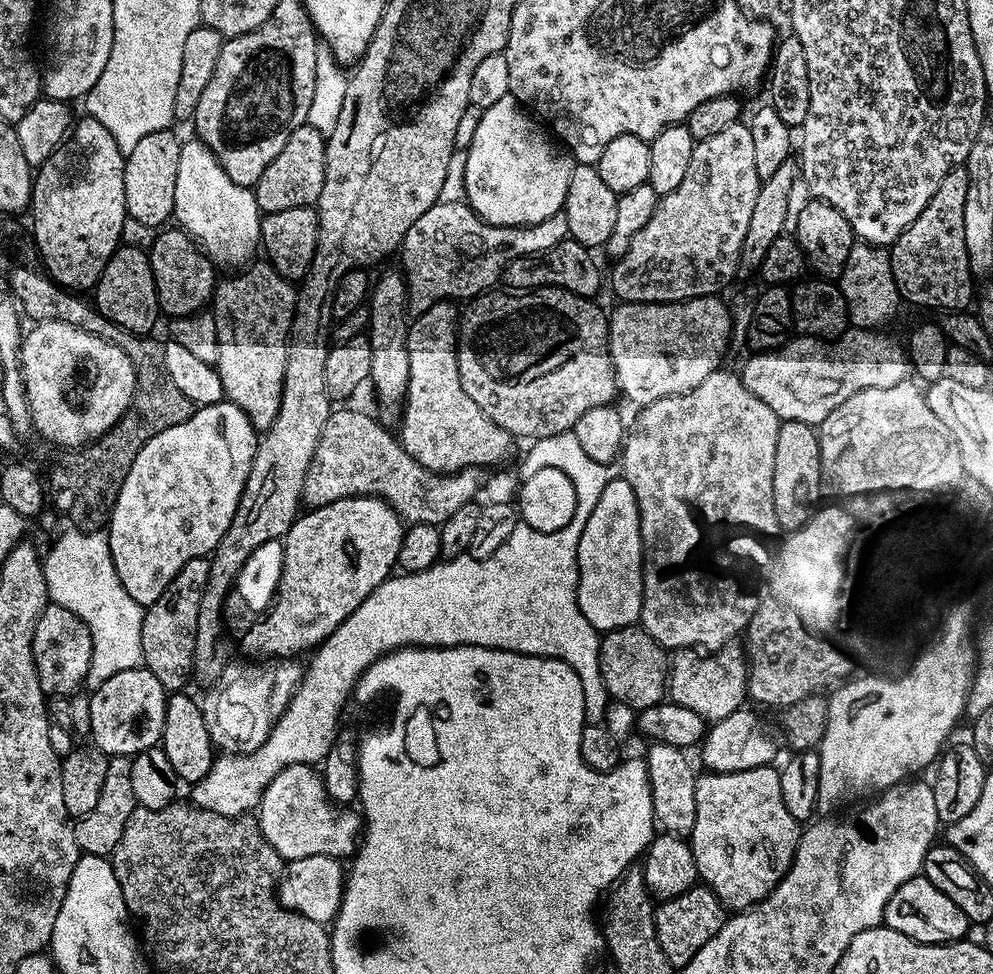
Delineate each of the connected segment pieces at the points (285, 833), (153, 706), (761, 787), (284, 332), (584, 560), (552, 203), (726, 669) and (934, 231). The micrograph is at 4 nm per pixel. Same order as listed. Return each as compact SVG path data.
M295 764L286 766L282 774L266 786L258 805L258 819L266 842L270 842L286 862L310 858L310 854L348 858L355 853L362 835L361 813L352 810L348 806L337 806L329 799L323 775L313 765Z
M146 667L122 670L114 678L102 682L88 696L90 702L90 740L101 748L108 757L137 756L142 750L155 748L160 744L166 714L166 693L162 682L150 674Z
M769 766L742 770L734 774L708 772L697 779L696 797L698 818L694 818L690 843L697 877L732 910L750 908L758 901L766 899L792 865L802 831L801 825L790 814L790 810L786 810L786 802L782 802L779 771Z
M249 263L243 270L229 275L232 276L229 280L221 279L217 283L210 301L210 311L216 319L220 343L214 367L222 378L222 390L227 403L238 406L238 410L250 418L257 433L263 434L272 425L274 418L278 418L278 406L282 402L282 378L286 374L286 346L296 305L296 288L293 281L282 278L282 274L278 274L272 264L256 263Z
M623 478L611 480L590 510L578 542L579 588L576 597L586 620L599 632L635 625L640 618L644 550L640 547L640 515L634 490Z
M511 94L483 109L479 116L472 141L466 145L466 203L487 224L507 228L537 224L561 211L574 167L571 155L554 143Z
M729 642L723 648L704 655L690 648L675 649L668 665L667 699L678 706L686 706L686 710L694 710L694 714L698 714L705 722L727 718L729 714L734 714L734 710L745 707L748 665L745 649L738 645Z
M964 166L950 170L942 178L942 186L934 198L926 202L926 210L906 226L906 230L890 246L890 266L894 282L905 301L920 308L944 308L964 310L973 303L974 277L967 260L965 239L966 192L970 178Z

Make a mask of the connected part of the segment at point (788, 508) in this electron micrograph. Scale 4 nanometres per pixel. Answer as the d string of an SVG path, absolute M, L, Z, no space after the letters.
M785 420L778 430L778 450L774 450L774 514L776 526L781 533L798 530L812 517L814 509L821 503L820 497L820 438L817 429L806 422Z

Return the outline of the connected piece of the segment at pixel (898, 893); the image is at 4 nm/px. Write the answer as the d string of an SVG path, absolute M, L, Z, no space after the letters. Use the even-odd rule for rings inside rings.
M922 874L902 882L902 886L890 894L883 923L898 930L898 934L906 934L906 938L914 938L923 944L952 944L956 940L965 939L969 935L968 928L970 929L966 914L962 914L956 903L946 898L946 894L942 894L942 890L938 890L938 886L934 886L934 882Z

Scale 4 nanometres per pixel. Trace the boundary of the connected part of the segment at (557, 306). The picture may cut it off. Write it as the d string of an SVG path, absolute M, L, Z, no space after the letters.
M534 288L531 290L503 290L496 292L489 290L467 301L468 309L461 311L458 316L458 331L456 334L456 357L458 358L458 378L462 378L462 390L478 402L480 411L488 419L493 420L502 430L506 430L514 438L528 436L529 441L541 440L554 434L573 431L575 423L582 414L595 407L611 405L615 396L618 396L616 387L616 371L612 365L612 353L608 350L608 326L609 317L595 303L595 299L587 296L579 296L573 292L567 292L565 288Z

